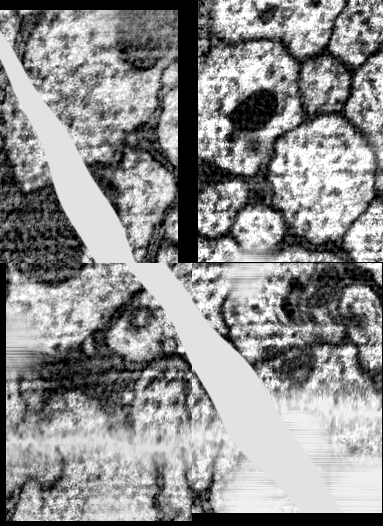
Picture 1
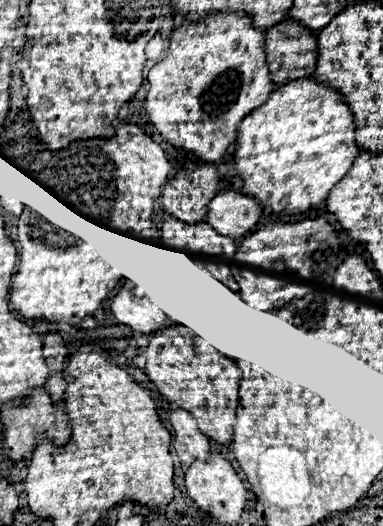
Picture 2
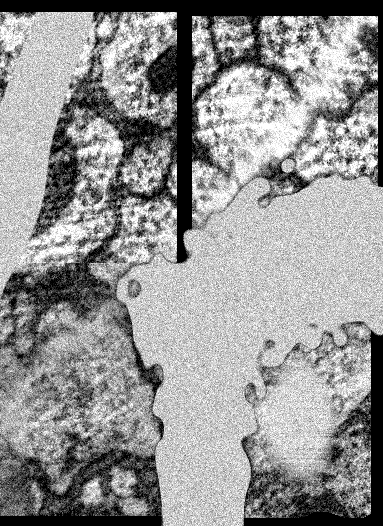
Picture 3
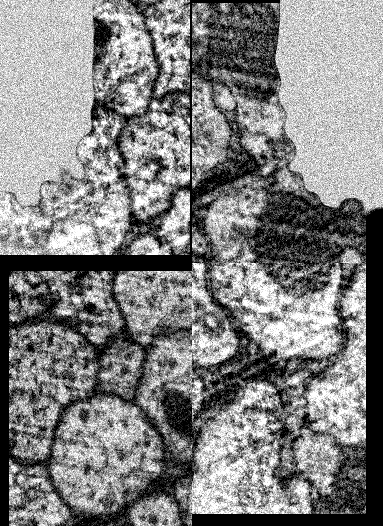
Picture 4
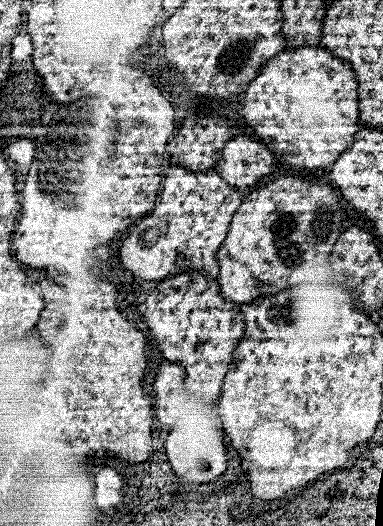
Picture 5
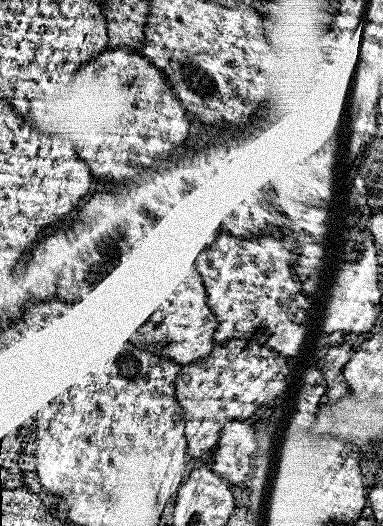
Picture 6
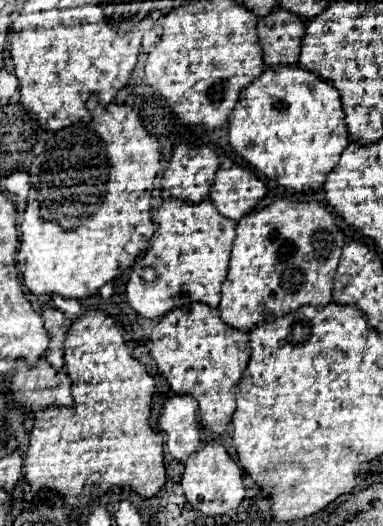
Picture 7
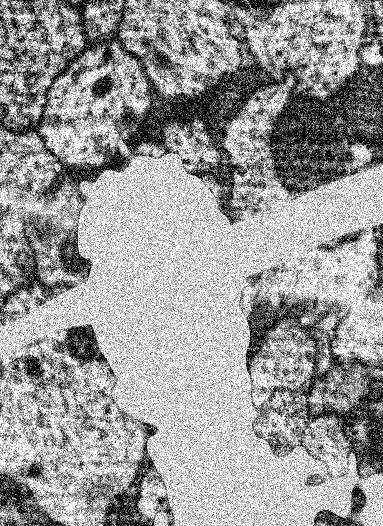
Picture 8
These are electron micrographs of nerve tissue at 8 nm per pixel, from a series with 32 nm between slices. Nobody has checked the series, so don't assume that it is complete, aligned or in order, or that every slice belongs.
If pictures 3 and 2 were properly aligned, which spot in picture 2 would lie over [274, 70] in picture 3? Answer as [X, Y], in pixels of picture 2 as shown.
[331, 83]

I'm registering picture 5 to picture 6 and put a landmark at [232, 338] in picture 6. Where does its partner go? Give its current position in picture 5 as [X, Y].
[204, 267]

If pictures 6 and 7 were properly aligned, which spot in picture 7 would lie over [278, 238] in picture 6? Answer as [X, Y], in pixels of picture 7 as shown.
[164, 202]

